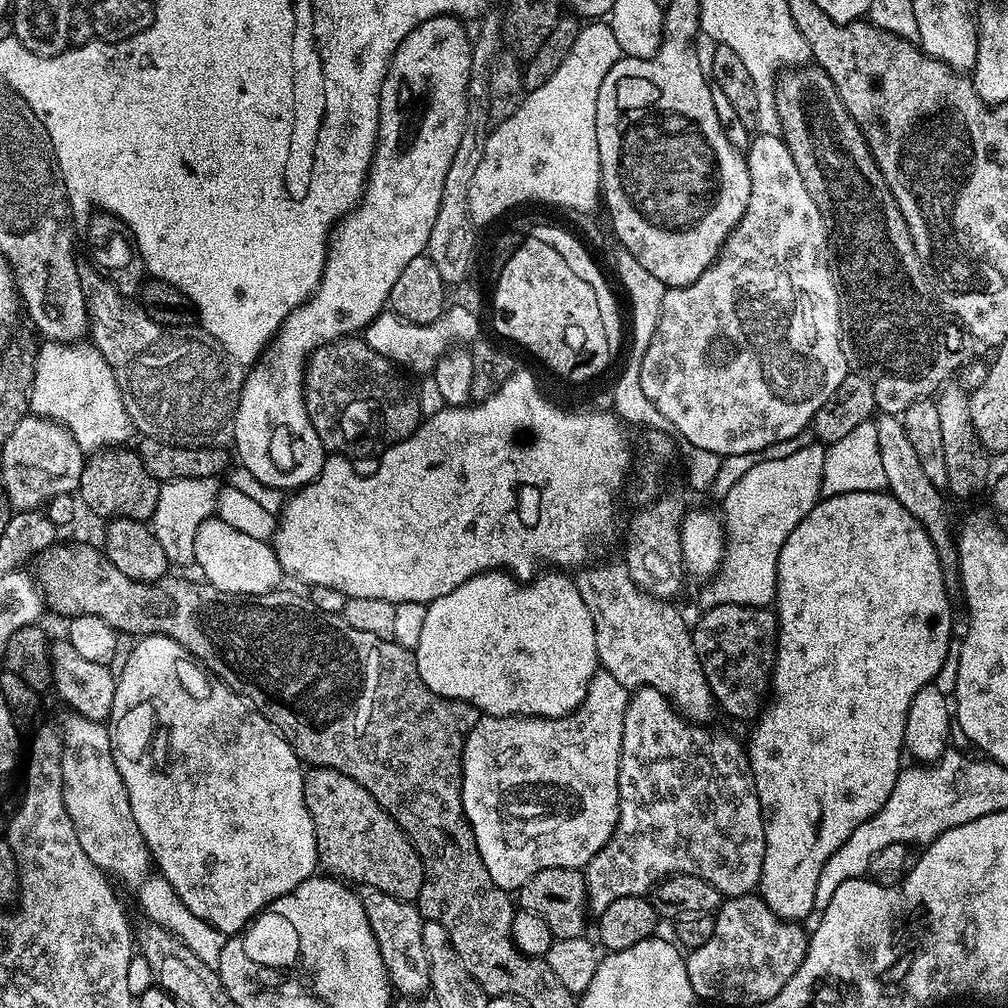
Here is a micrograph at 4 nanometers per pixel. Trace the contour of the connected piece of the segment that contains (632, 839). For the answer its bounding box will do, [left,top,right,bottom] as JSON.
[583,688,765,914]

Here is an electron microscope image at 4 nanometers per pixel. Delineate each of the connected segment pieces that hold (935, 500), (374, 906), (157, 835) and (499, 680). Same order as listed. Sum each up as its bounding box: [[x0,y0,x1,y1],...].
[[874,414,955,566],[362,887,430,998],[106,636,318,935],[414,570,598,718]]

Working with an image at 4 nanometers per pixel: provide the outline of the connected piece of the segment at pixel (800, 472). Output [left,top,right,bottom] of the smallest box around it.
[700,442,825,609]

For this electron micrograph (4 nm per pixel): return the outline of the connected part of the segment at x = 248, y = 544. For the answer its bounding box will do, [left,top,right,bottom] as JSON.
[192,518,286,596]

